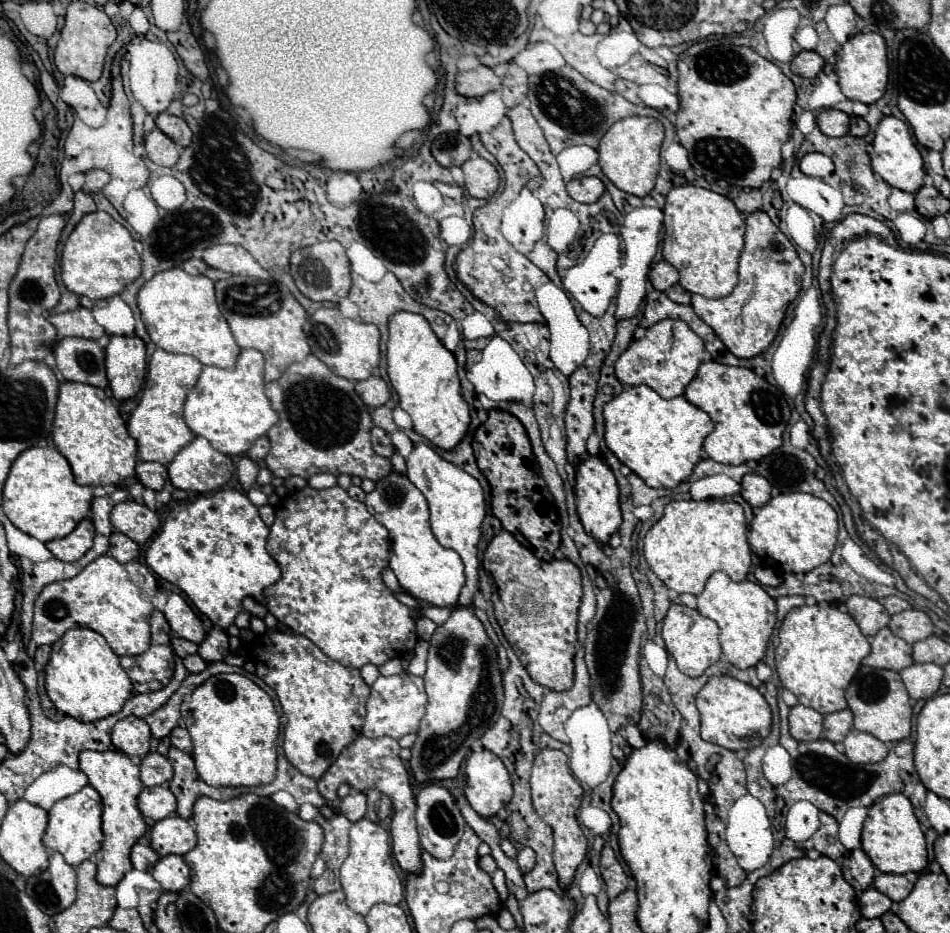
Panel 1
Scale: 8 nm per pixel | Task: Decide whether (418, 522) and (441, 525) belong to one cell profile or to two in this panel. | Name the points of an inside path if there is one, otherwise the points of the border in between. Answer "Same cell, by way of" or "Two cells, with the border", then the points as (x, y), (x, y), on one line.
Two cells, with the border (406, 475), (427, 499), (430, 512), (430, 527), (433, 531), (433, 536), (439, 541), (441, 546), (454, 550), (461, 556), (464, 569)

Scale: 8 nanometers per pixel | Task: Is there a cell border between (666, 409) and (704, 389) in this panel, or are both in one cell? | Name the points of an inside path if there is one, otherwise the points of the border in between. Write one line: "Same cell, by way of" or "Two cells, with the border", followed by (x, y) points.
Two cells, with the border (684, 396), (691, 404), (706, 412), (713, 421), (714, 430), (703, 442), (705, 456)

